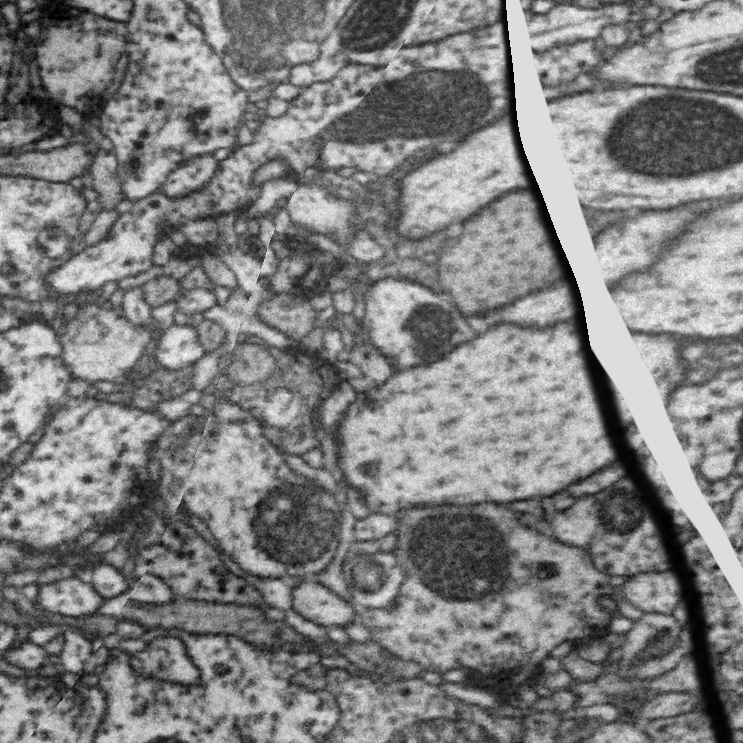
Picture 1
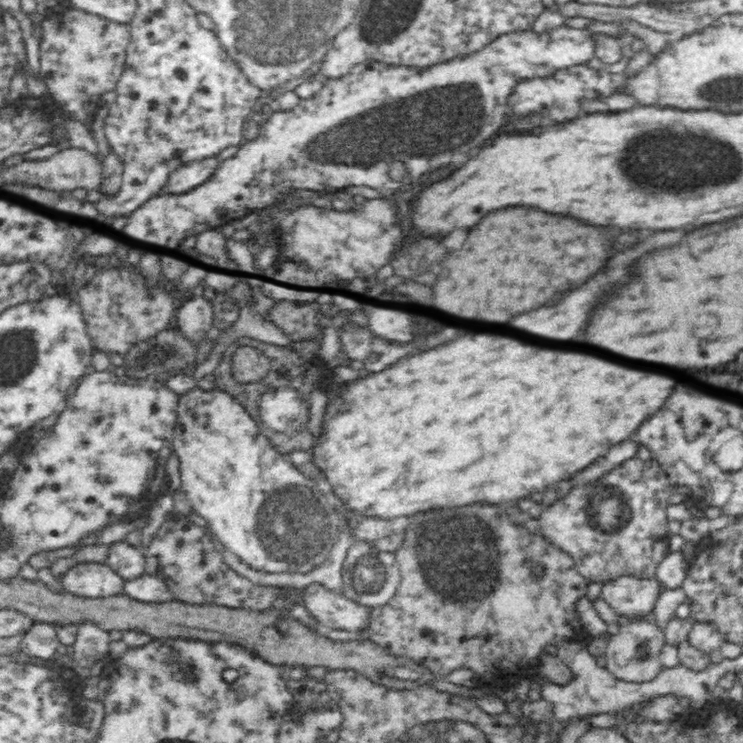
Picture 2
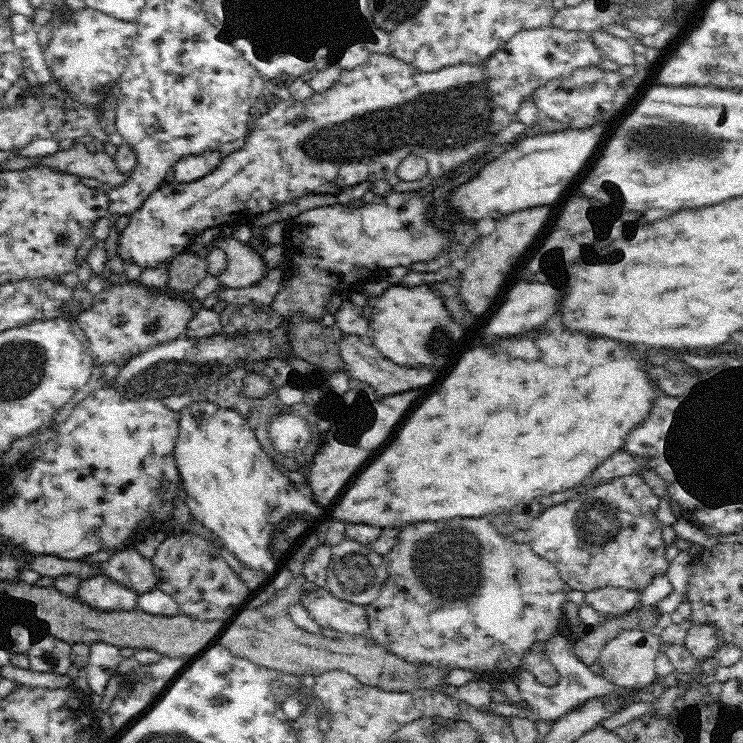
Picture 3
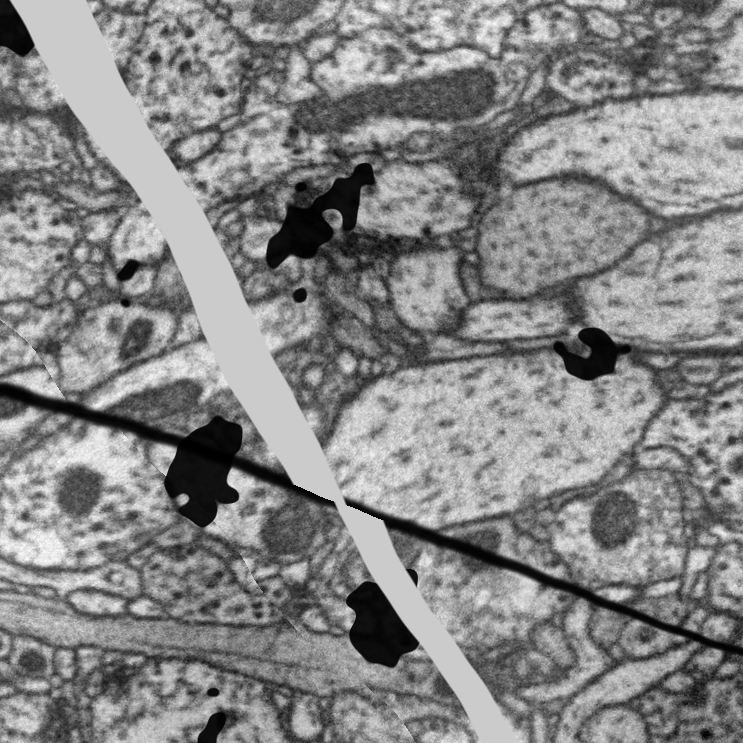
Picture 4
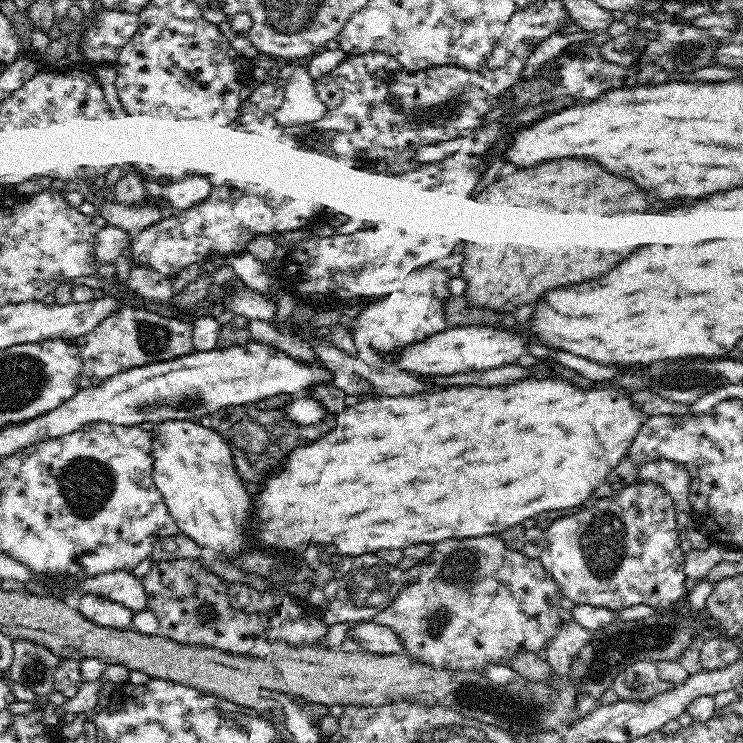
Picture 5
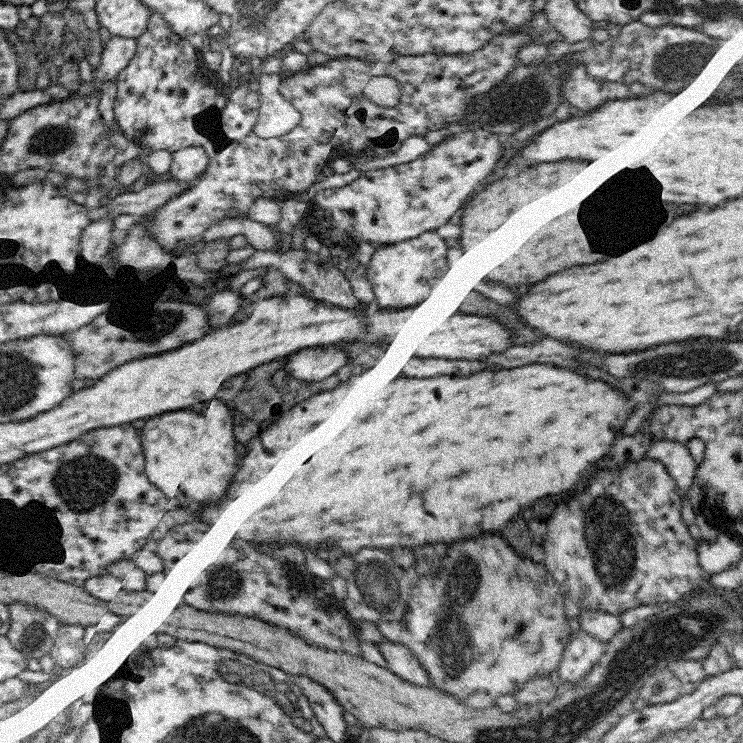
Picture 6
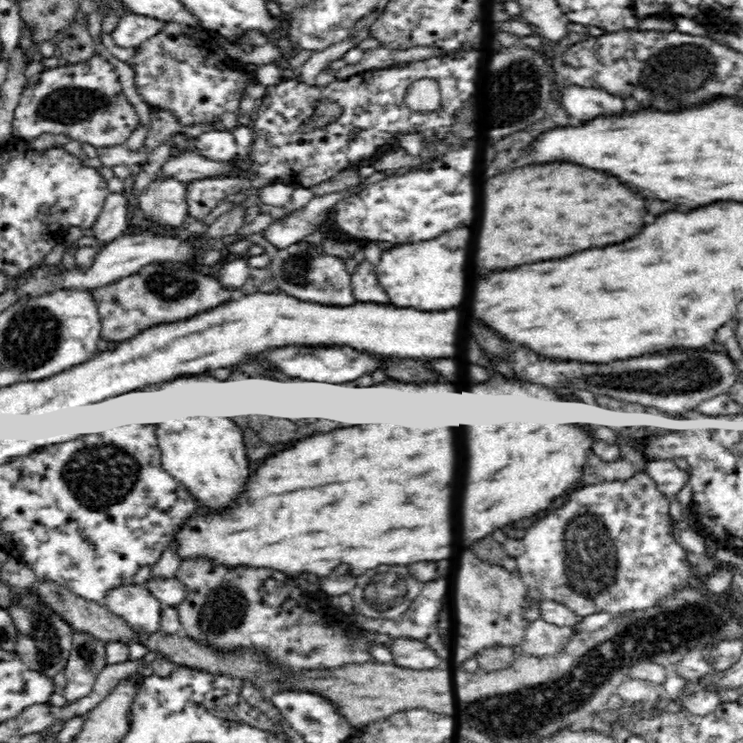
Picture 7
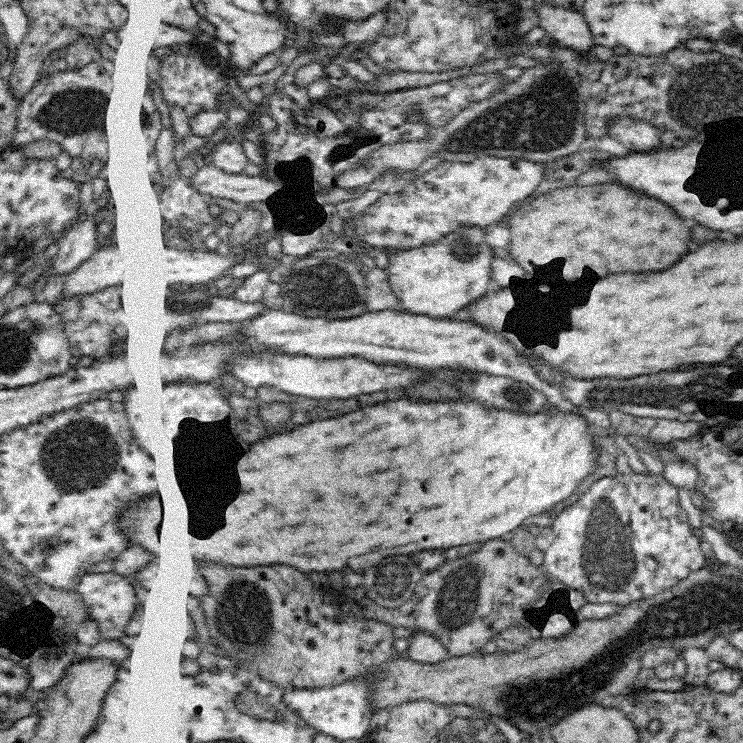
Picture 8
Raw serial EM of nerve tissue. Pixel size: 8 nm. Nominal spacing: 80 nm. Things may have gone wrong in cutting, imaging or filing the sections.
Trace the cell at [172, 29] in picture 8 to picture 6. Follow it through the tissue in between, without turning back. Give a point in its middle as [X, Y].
[117, 53]

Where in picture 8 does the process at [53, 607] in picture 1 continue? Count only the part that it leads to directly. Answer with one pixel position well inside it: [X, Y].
[111, 597]

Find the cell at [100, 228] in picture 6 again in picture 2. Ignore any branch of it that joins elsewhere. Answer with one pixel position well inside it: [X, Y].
[182, 98]

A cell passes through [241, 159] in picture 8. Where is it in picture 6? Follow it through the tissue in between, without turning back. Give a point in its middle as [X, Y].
[186, 165]

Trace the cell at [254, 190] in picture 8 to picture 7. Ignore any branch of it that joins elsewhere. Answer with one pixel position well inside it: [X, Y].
[192, 166]

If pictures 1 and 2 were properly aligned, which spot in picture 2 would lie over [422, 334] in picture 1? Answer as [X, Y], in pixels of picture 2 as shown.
[422, 323]

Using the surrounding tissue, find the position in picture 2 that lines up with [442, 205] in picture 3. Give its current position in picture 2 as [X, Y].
[428, 208]

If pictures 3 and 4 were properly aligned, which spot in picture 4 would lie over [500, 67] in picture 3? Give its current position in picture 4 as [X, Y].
[507, 43]

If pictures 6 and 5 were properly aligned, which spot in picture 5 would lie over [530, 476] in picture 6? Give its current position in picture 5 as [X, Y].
[531, 497]

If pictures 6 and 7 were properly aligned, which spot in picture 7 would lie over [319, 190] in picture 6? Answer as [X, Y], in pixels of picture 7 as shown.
[333, 196]

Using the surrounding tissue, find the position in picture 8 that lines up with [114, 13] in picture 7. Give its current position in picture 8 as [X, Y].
[111, 13]

